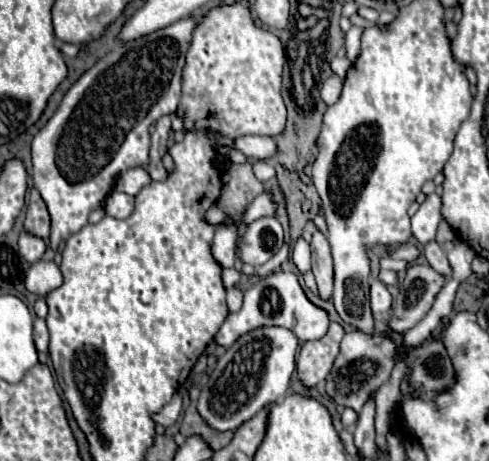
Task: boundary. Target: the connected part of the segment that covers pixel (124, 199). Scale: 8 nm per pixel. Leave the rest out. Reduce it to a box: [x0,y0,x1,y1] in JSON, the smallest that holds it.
[105,191,135,219]

